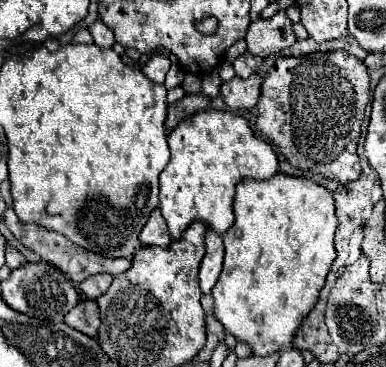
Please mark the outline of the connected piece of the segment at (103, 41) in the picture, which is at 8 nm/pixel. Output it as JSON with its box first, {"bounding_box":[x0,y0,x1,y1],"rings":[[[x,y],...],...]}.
{"bounding_box":[90,19,114,47],"rings":[[[100,19],[98,21],[94,21],[92,25],[90,25],[90,33],[92,33],[92,37],[94,37],[94,43],[98,45],[98,47],[112,47],[114,45],[114,33],[112,33],[112,29],[110,27],[106,27]]]}

